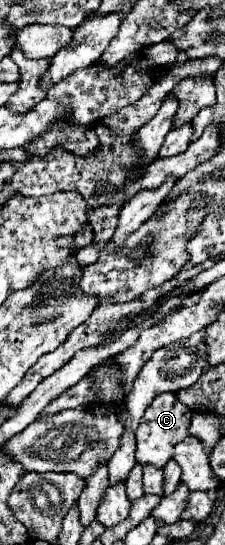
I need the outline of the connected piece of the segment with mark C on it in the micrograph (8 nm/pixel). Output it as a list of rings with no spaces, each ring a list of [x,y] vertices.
[[[162,392],[158,394],[152,404],[146,408],[146,414],[140,420],[140,426],[136,430],[136,462],[138,464],[154,464],[162,468],[170,458],[174,444],[182,442],[188,436],[188,426],[190,426],[192,412],[178,400],[174,392]]]

